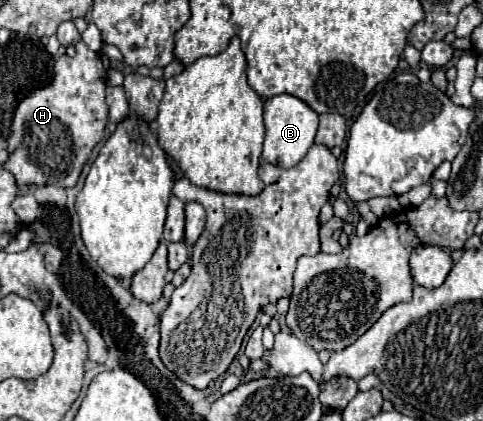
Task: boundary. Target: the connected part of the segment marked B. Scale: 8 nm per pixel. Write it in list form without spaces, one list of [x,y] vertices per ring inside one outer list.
[[[277,95],[265,101],[263,121],[265,121],[265,143],[263,143],[263,153],[261,153],[263,161],[289,169],[297,165],[305,157],[309,147],[313,145],[319,115],[305,101],[293,95]]]

